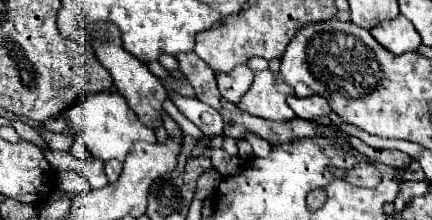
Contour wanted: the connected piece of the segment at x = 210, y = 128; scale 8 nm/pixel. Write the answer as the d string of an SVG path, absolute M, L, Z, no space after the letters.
M170 93L174 105L180 109L184 117L188 117L206 137L214 137L222 133L222 117L218 111L214 111L210 105L198 101L198 99L188 99L176 93Z

